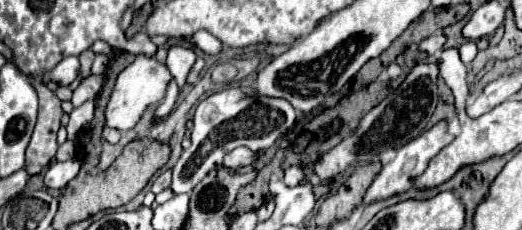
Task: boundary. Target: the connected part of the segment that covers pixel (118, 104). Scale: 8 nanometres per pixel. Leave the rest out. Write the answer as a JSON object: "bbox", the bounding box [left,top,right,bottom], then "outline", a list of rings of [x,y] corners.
{"bbox":[105,56,171,132],"outline":[[[137,56],[135,62],[129,64],[117,76],[117,82],[115,82],[111,100],[107,104],[107,112],[105,112],[107,114],[107,126],[115,128],[119,132],[133,128],[139,122],[141,114],[147,110],[147,106],[157,104],[157,102],[163,100],[169,80],[171,80],[171,74],[169,74],[169,70],[167,70],[165,64],[157,62],[155,58],[141,58],[141,56]]]}

